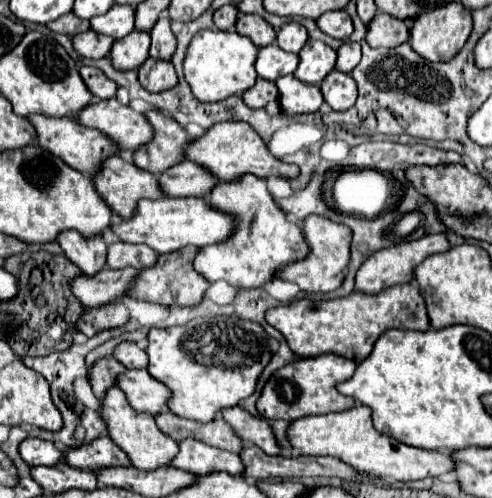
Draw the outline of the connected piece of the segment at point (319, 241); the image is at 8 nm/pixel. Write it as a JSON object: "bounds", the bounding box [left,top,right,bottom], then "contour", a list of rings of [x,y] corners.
{"bounds":[280,216,352,292],"contour":[[[308,216],[304,220],[304,238],[310,244],[310,256],[306,256],[300,262],[294,262],[280,270],[280,278],[294,282],[300,286],[304,292],[332,292],[340,288],[344,282],[344,270],[348,268],[350,260],[350,246],[352,246],[352,232],[344,224],[336,224],[324,216]]]}

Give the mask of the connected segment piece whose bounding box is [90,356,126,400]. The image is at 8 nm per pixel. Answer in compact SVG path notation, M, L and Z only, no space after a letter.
M112 356L102 358L94 364L94 368L90 372L90 386L98 400L104 398L104 392L116 384L116 376L120 376L120 372L124 372L124 370L126 368Z

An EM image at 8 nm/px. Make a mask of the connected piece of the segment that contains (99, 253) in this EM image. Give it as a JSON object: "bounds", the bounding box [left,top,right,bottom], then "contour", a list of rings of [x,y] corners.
{"bounds":[58,230,106,278],"contour":[[[66,230],[58,236],[58,244],[62,246],[66,258],[90,278],[106,266],[106,244],[102,236],[82,238],[74,230]]]}

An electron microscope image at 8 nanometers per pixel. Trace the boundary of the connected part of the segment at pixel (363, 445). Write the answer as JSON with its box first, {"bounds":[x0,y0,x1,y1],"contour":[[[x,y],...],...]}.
{"bounds":[288,404,454,482],"contour":[[[356,404],[344,412],[300,418],[290,424],[288,438],[290,444],[302,452],[302,456],[334,456],[360,472],[370,472],[386,480],[410,482],[420,478],[436,478],[454,470],[454,460],[450,454],[420,450],[412,446],[406,448],[390,436],[378,434],[372,426],[372,410],[364,404]]]}

